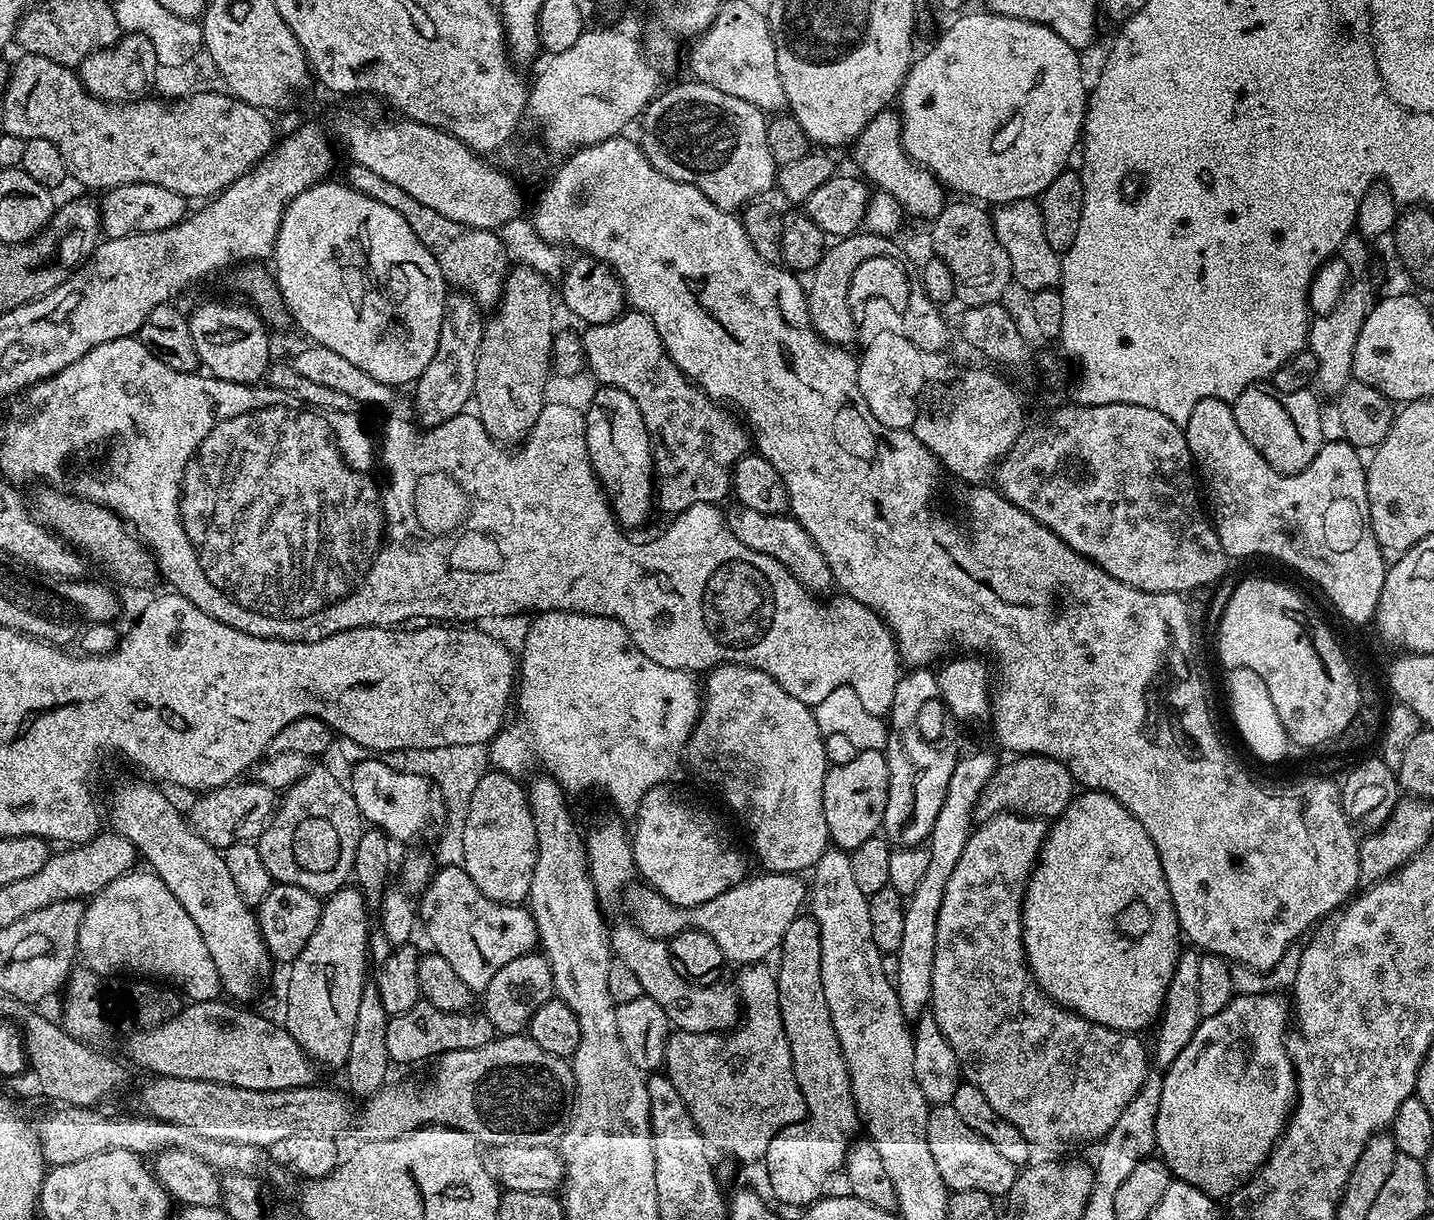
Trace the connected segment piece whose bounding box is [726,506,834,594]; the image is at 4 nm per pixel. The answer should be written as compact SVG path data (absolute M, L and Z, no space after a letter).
M733 506L732 509L727 509L726 519L728 529L734 534L734 538L738 538L738 542L742 542L742 546L758 550L762 554L770 554L775 560L782 562L782 566L786 566L786 570L790 570L790 574L794 574L794 578L798 578L801 586L809 592L821 594L828 587L833 587L830 566L822 550L818 550L807 530L791 515L758 514L758 510Z

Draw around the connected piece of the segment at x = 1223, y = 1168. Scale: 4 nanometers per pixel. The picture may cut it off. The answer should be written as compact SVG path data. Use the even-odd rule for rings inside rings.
M1276 992L1246 994L1245 996L1233 995L1226 1010L1218 1010L1218 1014L1205 1016L1201 1019L1198 1030L1194 1030L1194 1038L1190 1038L1189 1044L1186 1045L1186 1050L1182 1050L1182 1054L1178 1054L1178 1058L1174 1058L1174 1062L1163 1073L1162 1098L1156 1118L1156 1148L1175 1179L1185 1180L1190 1186L1202 1190L1210 1197L1231 1197L1237 1188L1241 1188L1247 1180L1252 1179L1272 1155L1276 1141L1279 1140L1281 1132L1284 1131L1288 1123L1289 1116L1292 1115L1296 1103L1296 1072L1292 1069L1292 1059L1288 1057L1286 1043L1286 1037L1290 1031L1290 1004L1285 997L1283 1000L1280 996L1283 995Z

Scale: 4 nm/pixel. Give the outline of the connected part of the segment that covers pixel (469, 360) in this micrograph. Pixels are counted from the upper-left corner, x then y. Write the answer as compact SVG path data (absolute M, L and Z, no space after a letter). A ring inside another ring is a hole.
M463 290L453 291L445 299L442 330L438 334L438 350L434 350L430 366L426 366L426 370L422 370L422 374L414 382L417 416L415 419L421 429L438 426L469 407L476 391L476 359L486 323L485 317L480 315L480 305Z

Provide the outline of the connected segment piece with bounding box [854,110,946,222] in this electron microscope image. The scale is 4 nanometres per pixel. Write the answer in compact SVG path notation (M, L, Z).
M885 110L878 113L856 137L855 148L856 164L861 168L859 171L863 179L879 191L892 195L905 213L921 216L925 222L931 222L944 209L945 185L936 179L934 173L911 160L906 154L900 141L900 118L895 111Z

